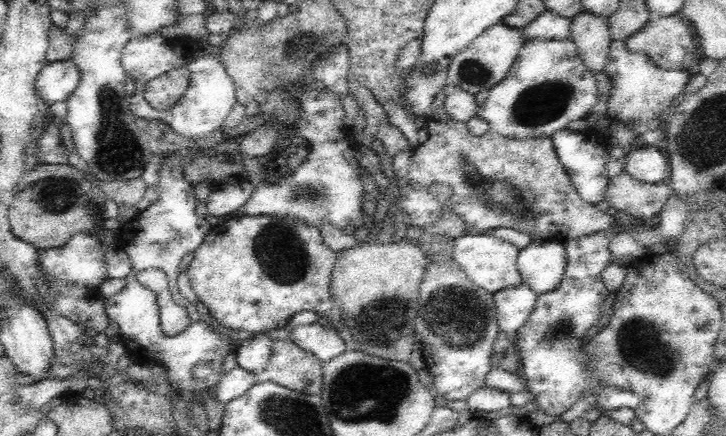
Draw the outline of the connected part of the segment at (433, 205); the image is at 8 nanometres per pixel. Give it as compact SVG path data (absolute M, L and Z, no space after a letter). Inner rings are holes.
M444 106L426 115L427 139L412 149L412 166L404 178L399 180L398 206L407 216L413 227L421 229L436 222L442 216L444 207L458 214L468 227L485 232L498 227L514 228L528 232L532 240L561 241L580 238L606 230L615 219L614 216L600 211L594 204L581 199L574 188L564 165L559 161L550 137L511 139L487 130L484 134L474 135L468 131L466 122L453 120ZM442 183L452 186L453 194L441 204L428 190L432 184Z

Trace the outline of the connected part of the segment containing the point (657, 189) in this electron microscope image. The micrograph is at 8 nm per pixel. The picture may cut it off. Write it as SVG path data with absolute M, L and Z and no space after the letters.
M622 171L610 179L605 200L618 212L627 213L634 222L646 223L662 210L671 194L675 195L675 192L667 180L650 184Z

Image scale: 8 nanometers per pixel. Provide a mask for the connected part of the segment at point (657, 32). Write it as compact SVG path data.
M682 16L658 17L649 20L642 30L631 34L626 40L628 50L632 52L643 52L650 60L653 60L659 68L665 70L686 71L688 66L697 66L698 57L694 55L694 38L688 22L684 22Z

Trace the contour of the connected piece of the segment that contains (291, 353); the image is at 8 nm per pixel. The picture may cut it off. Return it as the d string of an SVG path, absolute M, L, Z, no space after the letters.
M291 339L273 340L272 355L264 371L269 375L269 382L295 392L318 395L324 378L323 364Z

